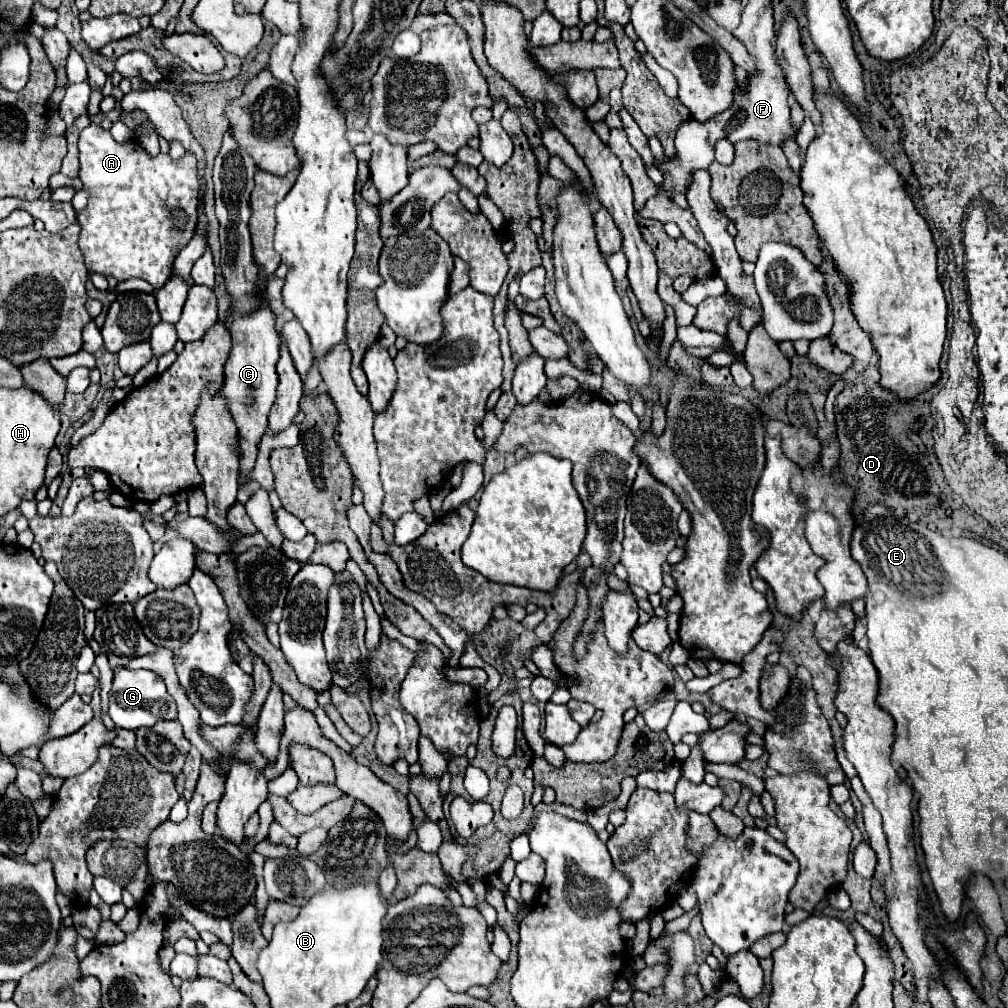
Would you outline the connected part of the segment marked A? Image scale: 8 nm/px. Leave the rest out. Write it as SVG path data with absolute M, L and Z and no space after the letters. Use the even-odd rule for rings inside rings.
M90 123L80 133L80 181L88 193L88 207L78 215L80 225L80 249L90 273L114 275L118 281L132 277L148 281L154 289L160 289L172 275L172 265L178 251L192 239L198 223L198 161L190 151L182 159L172 159L166 153L150 157L140 141L118 143L110 131L98 123Z

